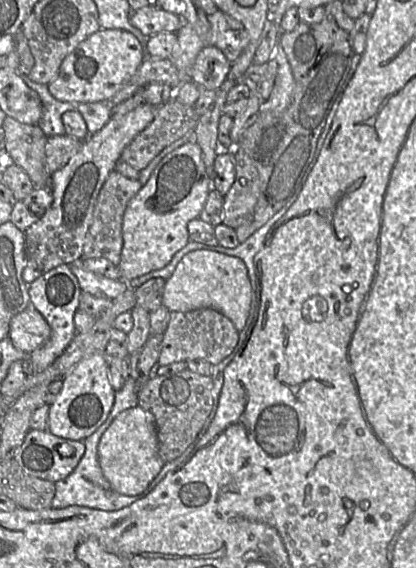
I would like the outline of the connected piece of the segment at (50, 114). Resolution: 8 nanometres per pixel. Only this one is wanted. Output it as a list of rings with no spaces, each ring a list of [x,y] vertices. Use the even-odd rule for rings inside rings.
[[[27,78],[24,80],[38,94],[42,103],[42,115],[37,126],[44,131],[47,137],[66,135],[61,117],[66,111],[76,110],[77,104],[55,99],[46,84],[39,84]]]

